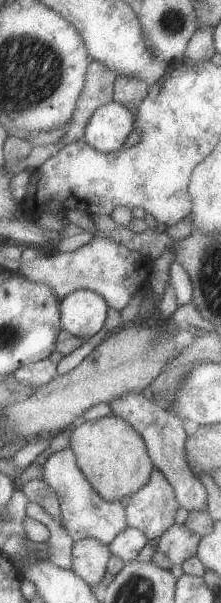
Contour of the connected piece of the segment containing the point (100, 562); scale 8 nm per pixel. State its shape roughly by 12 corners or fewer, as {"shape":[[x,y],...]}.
{"shape":[[76,541],[74,569],[93,586],[103,582],[114,557],[110,545]]}

